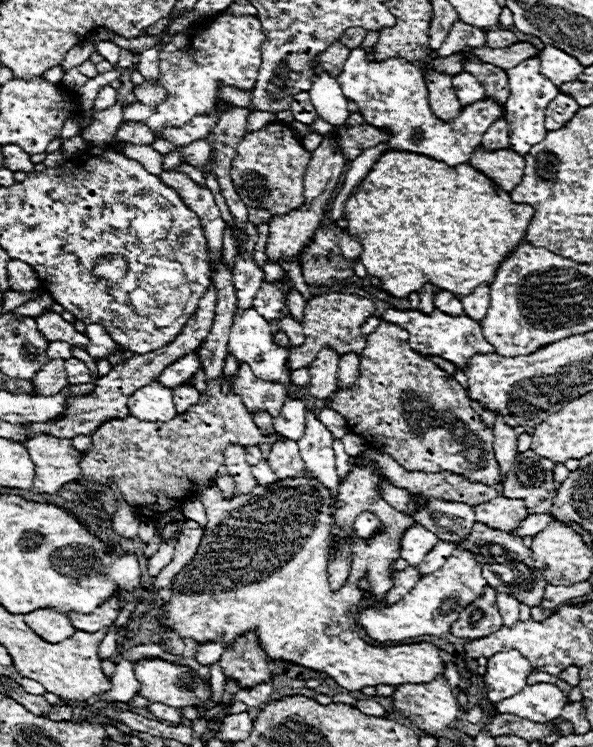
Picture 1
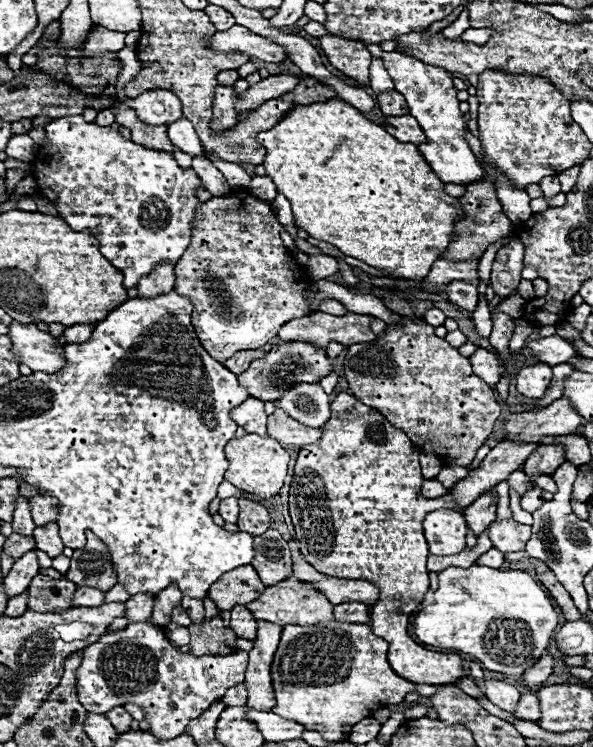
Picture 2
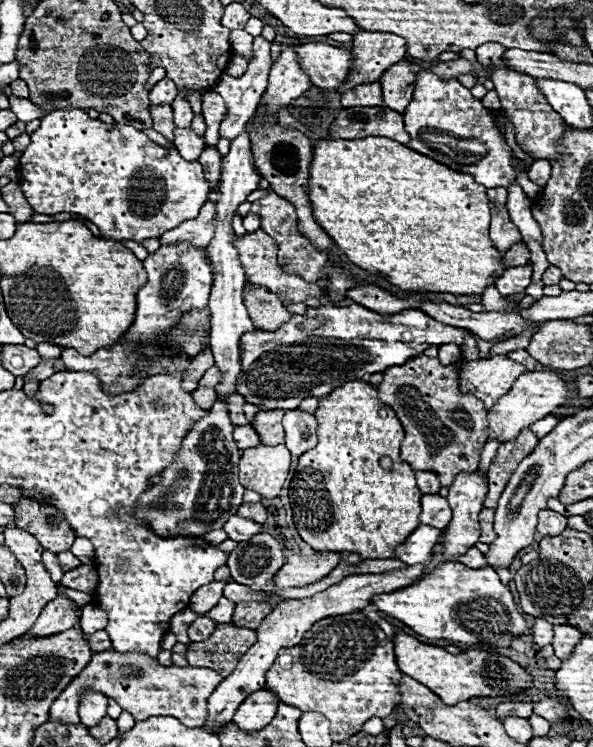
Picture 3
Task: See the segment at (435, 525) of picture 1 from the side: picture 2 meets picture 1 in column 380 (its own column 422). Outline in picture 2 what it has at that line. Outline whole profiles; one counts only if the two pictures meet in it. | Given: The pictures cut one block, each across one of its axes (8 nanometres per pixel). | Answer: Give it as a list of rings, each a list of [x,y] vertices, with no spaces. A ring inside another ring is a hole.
[[[424,480],[424,484],[422,484],[422,496],[424,498],[438,498],[444,494],[446,494],[446,488],[438,480]]]

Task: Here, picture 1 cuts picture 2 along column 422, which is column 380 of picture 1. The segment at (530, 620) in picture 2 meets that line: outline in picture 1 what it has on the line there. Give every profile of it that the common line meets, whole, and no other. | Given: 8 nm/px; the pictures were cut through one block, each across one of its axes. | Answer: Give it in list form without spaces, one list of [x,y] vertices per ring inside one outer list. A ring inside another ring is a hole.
[[[456,550],[442,568],[432,574],[420,576],[418,584],[396,604],[388,604],[382,608],[364,606],[360,610],[358,624],[366,632],[366,636],[376,642],[400,642],[418,636],[442,636],[458,620],[462,608],[466,608],[470,600],[482,596],[484,586],[486,580],[482,578],[480,564],[472,558],[472,552]]]

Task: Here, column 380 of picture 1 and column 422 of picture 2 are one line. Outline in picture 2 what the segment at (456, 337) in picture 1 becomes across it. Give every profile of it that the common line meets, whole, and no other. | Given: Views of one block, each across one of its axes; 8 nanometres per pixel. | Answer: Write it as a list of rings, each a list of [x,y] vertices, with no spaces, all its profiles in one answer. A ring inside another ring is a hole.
[[[432,308],[432,310],[426,310],[426,312],[424,312],[422,320],[424,320],[426,324],[430,324],[430,326],[442,326],[442,324],[444,324],[444,320],[446,320],[446,316],[442,314],[442,310]]]

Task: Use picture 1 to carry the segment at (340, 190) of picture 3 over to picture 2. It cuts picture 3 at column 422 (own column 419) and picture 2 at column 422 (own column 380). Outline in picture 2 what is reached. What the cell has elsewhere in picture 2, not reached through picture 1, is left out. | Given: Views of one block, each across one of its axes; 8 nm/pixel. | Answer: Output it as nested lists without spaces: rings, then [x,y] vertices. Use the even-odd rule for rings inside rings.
[[[328,100],[324,104],[310,104],[310,106],[296,106],[294,110],[290,110],[282,122],[278,122],[274,128],[260,132],[256,138],[264,148],[266,148],[266,158],[264,158],[264,168],[268,178],[274,180],[276,188],[280,194],[284,194],[290,204],[292,204],[292,212],[296,218],[296,224],[308,232],[308,236],[328,242],[332,246],[336,246],[344,256],[352,256],[356,260],[366,262],[368,266],[374,266],[378,270],[388,272],[390,276],[398,278],[398,280],[406,280],[406,282],[414,282],[408,286],[418,286],[418,282],[422,282],[428,274],[432,264],[440,258],[442,252],[446,252],[446,248],[450,246],[452,234],[454,234],[454,222],[458,218],[462,218],[462,208],[458,204],[458,198],[452,198],[444,192],[444,184],[442,180],[438,180],[438,176],[434,176],[434,172],[430,172],[430,164],[426,164],[426,160],[422,160],[418,148],[414,144],[402,144],[398,142],[394,136],[390,136],[382,126],[366,120],[354,106],[342,102],[342,100]]]

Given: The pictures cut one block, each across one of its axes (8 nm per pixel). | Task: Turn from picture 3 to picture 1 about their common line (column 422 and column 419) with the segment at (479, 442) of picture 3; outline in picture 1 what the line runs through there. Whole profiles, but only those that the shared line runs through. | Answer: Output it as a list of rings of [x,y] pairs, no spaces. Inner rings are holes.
[[[382,324],[366,336],[366,348],[360,356],[360,378],[350,390],[338,390],[332,398],[332,408],[348,422],[350,432],[360,434],[370,448],[390,454],[402,468],[420,472],[452,472],[470,482],[494,486],[500,482],[500,466],[494,458],[494,434],[482,424],[472,410],[466,390],[434,362],[422,358],[408,344],[406,330],[396,324]]]

